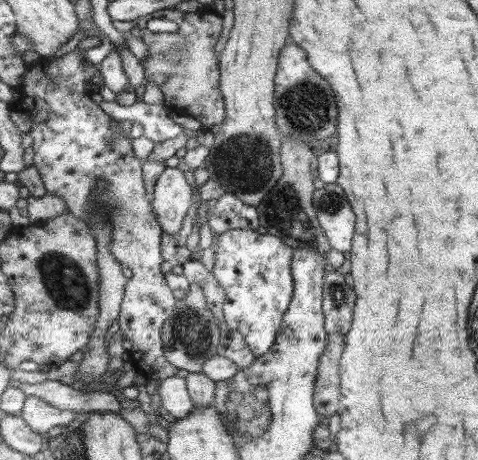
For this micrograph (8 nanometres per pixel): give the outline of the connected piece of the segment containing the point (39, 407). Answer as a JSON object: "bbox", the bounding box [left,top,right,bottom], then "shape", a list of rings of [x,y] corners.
{"bbox":[19,394,75,436],"shape":[[[31,394],[24,400],[19,415],[35,434],[42,436],[46,436],[53,427],[65,428],[75,418],[73,411],[49,406]]]}

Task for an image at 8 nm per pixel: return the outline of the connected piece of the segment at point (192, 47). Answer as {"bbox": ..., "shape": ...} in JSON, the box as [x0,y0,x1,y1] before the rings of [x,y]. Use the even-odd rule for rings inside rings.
{"bbox":[141,9,225,135],"shape":[[[164,9],[161,10],[161,19],[171,20],[179,27],[173,33],[141,30],[141,40],[147,46],[147,57],[141,60],[141,66],[147,66],[145,78],[159,87],[164,98],[163,104],[169,111],[173,108],[184,110],[188,116],[200,122],[201,130],[214,135],[221,130],[221,123],[225,120],[224,97],[217,88],[220,72],[217,72],[217,60],[213,52],[222,29],[221,18],[211,14],[185,14],[175,9]],[[159,60],[169,60],[173,66],[159,65]]]}

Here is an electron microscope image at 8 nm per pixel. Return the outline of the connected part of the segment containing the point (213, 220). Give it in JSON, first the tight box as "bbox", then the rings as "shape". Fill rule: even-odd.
{"bbox":[206,193,260,236],"shape":[[[227,193],[220,195],[206,218],[211,233],[218,236],[227,230],[255,231],[260,226],[256,208],[243,205],[241,200]]]}

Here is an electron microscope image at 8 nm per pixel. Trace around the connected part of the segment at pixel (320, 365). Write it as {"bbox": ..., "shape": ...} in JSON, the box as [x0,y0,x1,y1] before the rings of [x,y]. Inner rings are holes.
{"bbox":[312,332,344,420],"shape":[[[328,332],[326,348],[317,360],[315,390],[312,400],[317,413],[326,420],[336,414],[339,408],[340,390],[338,379],[338,362],[344,348],[344,336],[339,332]]]}

